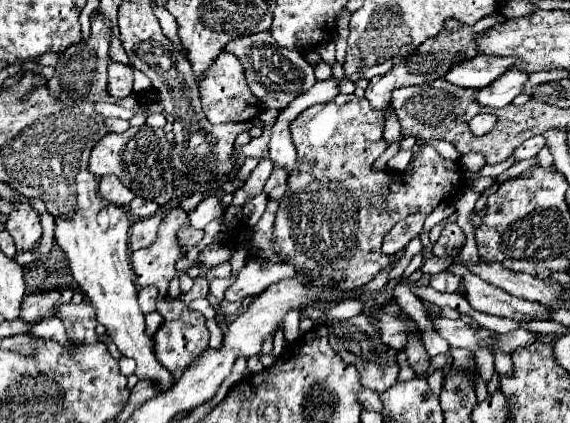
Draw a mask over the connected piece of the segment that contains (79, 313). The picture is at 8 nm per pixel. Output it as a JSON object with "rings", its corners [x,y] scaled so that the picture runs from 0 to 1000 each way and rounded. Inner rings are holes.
{"rings":[[[144,712],[140,721],[109,721],[98,730],[98,749],[112,759],[116,792],[126,811],[165,811],[168,792],[168,754],[165,726],[158,712]]]}

